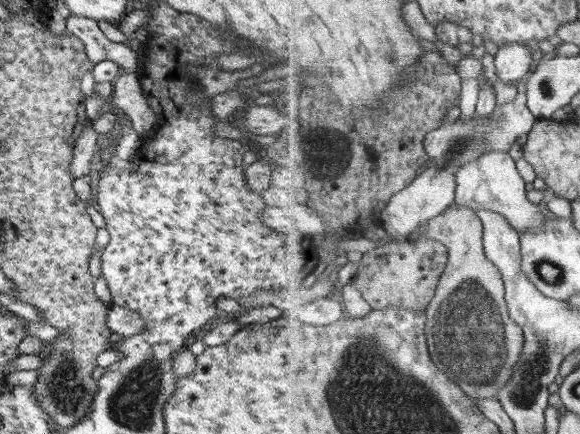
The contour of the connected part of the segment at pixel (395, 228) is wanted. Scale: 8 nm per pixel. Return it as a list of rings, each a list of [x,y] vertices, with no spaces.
[[[518,92],[515,99],[510,103],[497,105],[494,113],[490,114],[490,116],[478,116],[478,114],[474,114],[469,120],[458,120],[453,124],[445,124],[438,129],[432,130],[427,134],[427,140],[424,141],[427,154],[430,155],[432,161],[429,167],[413,180],[409,187],[400,191],[399,194],[395,194],[395,197],[391,198],[391,202],[388,202],[386,207],[381,211],[382,227],[384,230],[393,236],[397,234],[413,236],[429,220],[441,215],[455,203],[457,190],[456,174],[463,165],[489,151],[509,152],[511,146],[517,142],[517,138],[523,136],[523,134],[529,134],[537,121],[538,118],[528,107],[528,96],[525,92]]]

